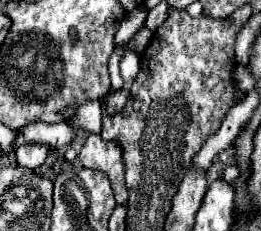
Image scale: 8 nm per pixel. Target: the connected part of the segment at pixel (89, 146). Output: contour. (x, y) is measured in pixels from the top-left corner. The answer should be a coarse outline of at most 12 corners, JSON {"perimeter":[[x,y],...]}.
{"perimeter":[[89,134],[83,168],[109,176],[117,206],[127,202],[121,148]]}

